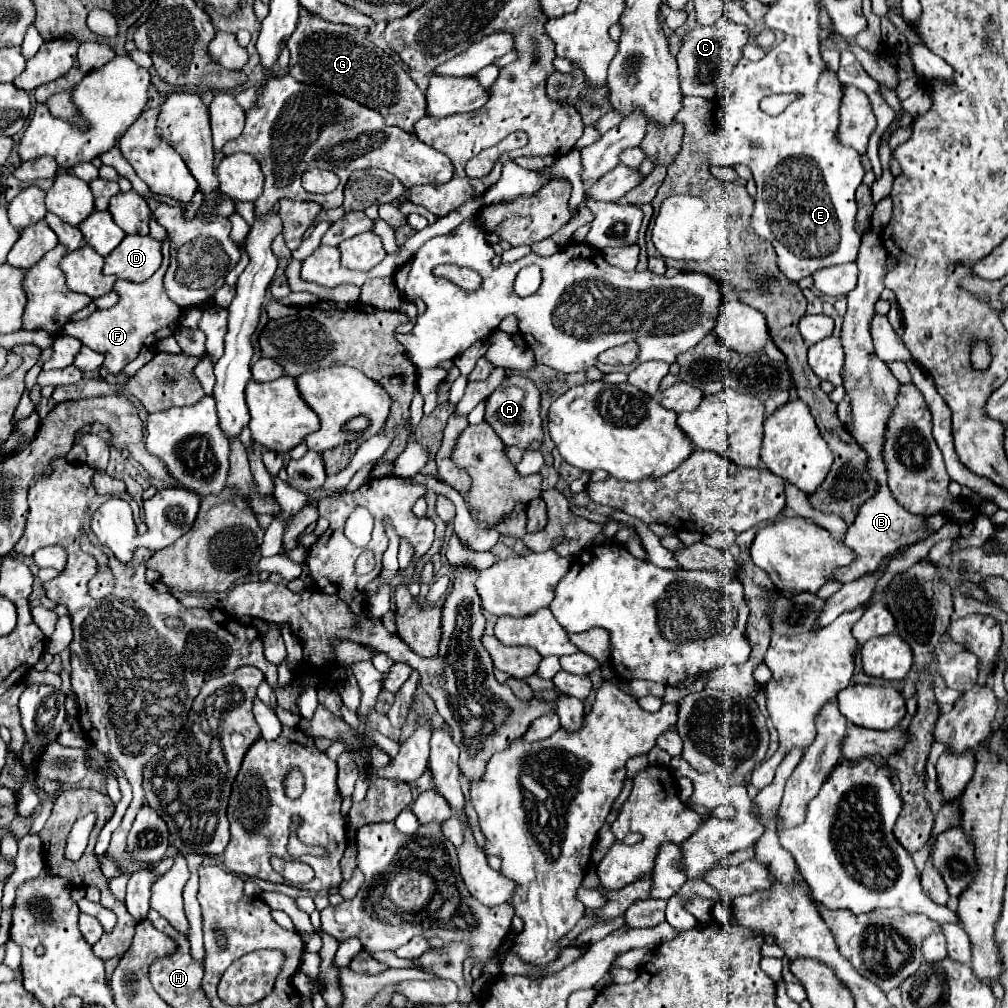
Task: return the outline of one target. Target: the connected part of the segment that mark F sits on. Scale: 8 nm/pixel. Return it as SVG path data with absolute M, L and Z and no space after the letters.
M168 237L162 241L162 255L164 255L164 261L162 261L160 269L148 281L132 283L132 281L118 279L114 283L114 291L120 297L118 303L110 309L96 309L84 321L66 323L60 337L68 335L68 337L80 339L86 347L90 347L106 357L104 367L110 373L120 373L132 359L136 359L136 355L140 353L142 347L154 345L154 343L174 335L174 331L178 329L180 319L182 319L182 309L168 299L164 285L162 285L162 279L168 269L168 261L170 261L170 239Z

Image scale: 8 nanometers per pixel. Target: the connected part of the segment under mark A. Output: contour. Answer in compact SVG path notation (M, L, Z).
M512 375L512 377L508 377L504 389L500 385L486 399L486 421L492 425L496 435L504 441L504 445L528 449L528 445L532 441L544 439L542 417L540 417L540 401L542 401L540 391L538 391L538 387L530 379L520 377L520 375Z

